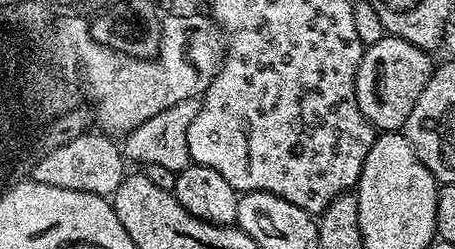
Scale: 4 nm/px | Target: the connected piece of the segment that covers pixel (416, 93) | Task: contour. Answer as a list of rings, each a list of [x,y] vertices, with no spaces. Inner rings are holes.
[[[393,36],[381,38],[376,44],[365,47],[356,72],[356,100],[360,112],[364,112],[364,116],[373,124],[375,131],[398,132],[405,127],[408,112],[412,112],[416,100],[420,100],[420,92],[424,92],[428,80],[434,75],[436,62],[430,57],[427,51],[416,44],[408,44],[408,40]]]

